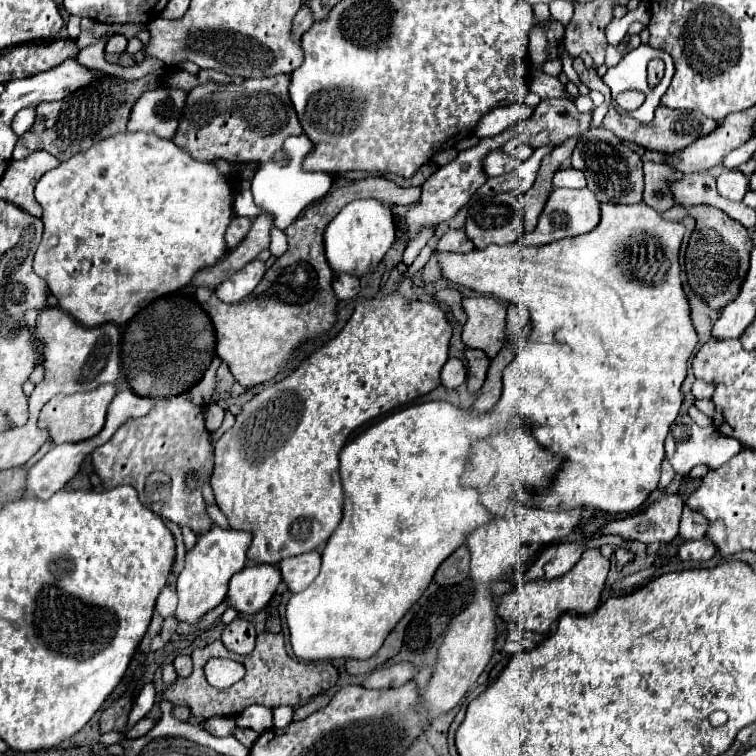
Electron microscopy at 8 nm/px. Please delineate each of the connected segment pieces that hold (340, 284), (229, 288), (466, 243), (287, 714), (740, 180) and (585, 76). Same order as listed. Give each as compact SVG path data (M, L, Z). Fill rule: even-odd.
M340 273L340 275L336 275L336 279L334 279L334 291L336 291L336 297L342 299L342 301L352 299L352 297L360 291L360 281L358 281L358 277Z
M256 259L256 261L248 263L242 271L234 273L228 281L220 283L220 285L214 289L214 293L216 293L216 297L218 297L220 301L238 303L238 301L246 299L246 297L256 289L256 285L262 281L264 273L266 273L264 263L262 263L260 259Z
M452 229L448 233L444 233L438 243L436 243L436 251L456 251L456 253L468 253L472 251L474 245L472 241L466 237L464 229Z
M288 705L272 709L274 727L276 727L276 729L282 729L282 727L286 727L286 725L292 721L292 713L294 713L294 709L292 709L292 707L288 707Z
M738 169L724 171L716 181L718 181L720 195L732 201L742 201L742 197L748 191L748 179Z
M580 57L574 59L574 69L576 69L576 73L578 73L578 77L580 77L580 81L582 81L584 85L588 85L590 89L602 91L602 93L606 95L606 101L610 103L610 89L608 89L608 85L596 75L594 69L588 69Z

